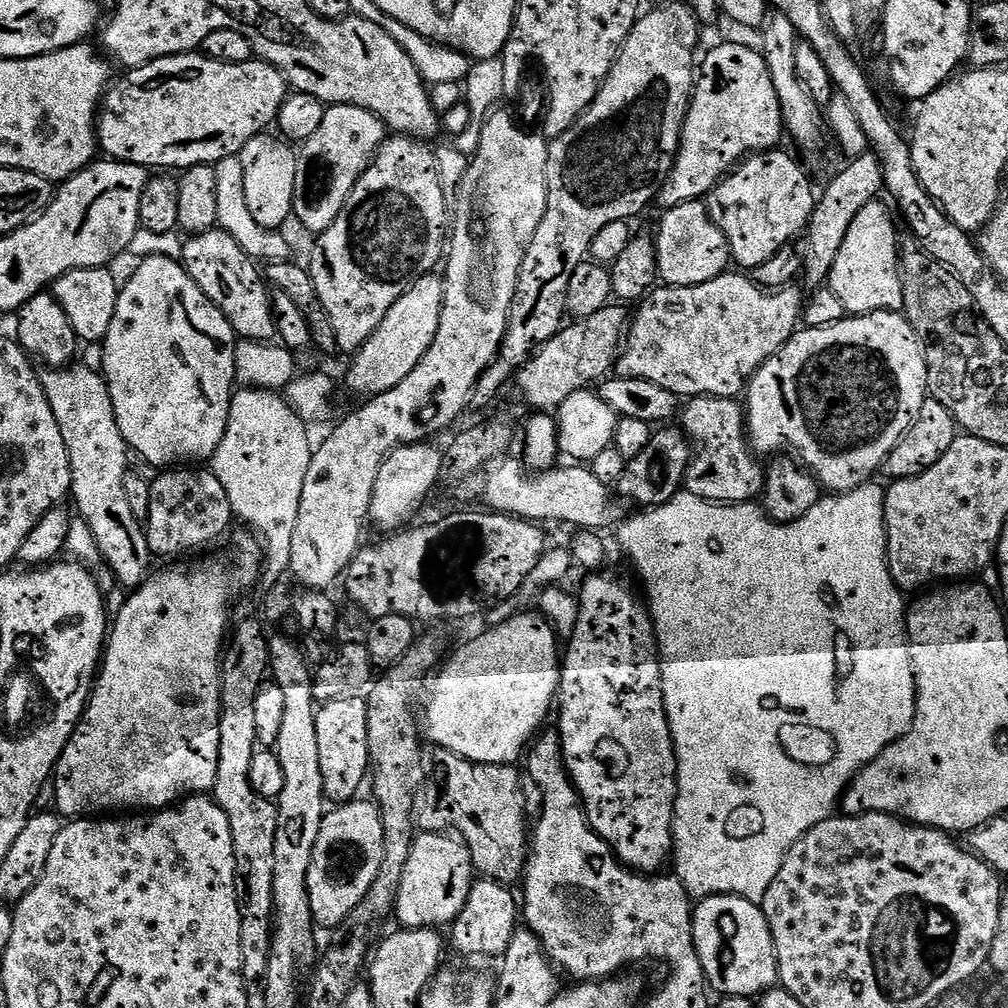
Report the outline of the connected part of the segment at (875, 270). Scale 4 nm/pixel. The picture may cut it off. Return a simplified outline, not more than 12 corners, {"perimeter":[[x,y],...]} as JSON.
{"perimeter":[[889,205],[854,214],[827,287],[845,313],[904,306]]}

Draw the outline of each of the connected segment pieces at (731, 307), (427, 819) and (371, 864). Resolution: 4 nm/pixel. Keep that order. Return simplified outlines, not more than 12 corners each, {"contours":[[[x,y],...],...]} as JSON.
{"contours":[[[747,275],[653,288],[615,375],[739,397],[805,297]],[[436,748],[413,825],[451,830],[512,886],[530,847],[521,769]],[[375,803],[325,811],[306,874],[317,929],[346,922],[383,853]]]}

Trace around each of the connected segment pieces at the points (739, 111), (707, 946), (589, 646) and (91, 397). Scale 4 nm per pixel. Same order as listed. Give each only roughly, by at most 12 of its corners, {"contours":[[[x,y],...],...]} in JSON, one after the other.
{"contours":[[[759,51],[699,61],[658,204],[703,201],[773,151],[784,115]],[[703,897],[692,937],[713,993],[779,985],[757,901]],[[592,574],[560,670],[564,766],[625,868],[674,852],[649,609]],[[39,373],[99,559],[135,590],[154,563],[126,499],[108,381]]]}

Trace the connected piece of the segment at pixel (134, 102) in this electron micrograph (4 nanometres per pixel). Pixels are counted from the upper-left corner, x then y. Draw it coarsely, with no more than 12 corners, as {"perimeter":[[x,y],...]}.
{"perimeter":[[196,52],[125,71],[105,157],[215,166],[267,133],[280,69]]}

